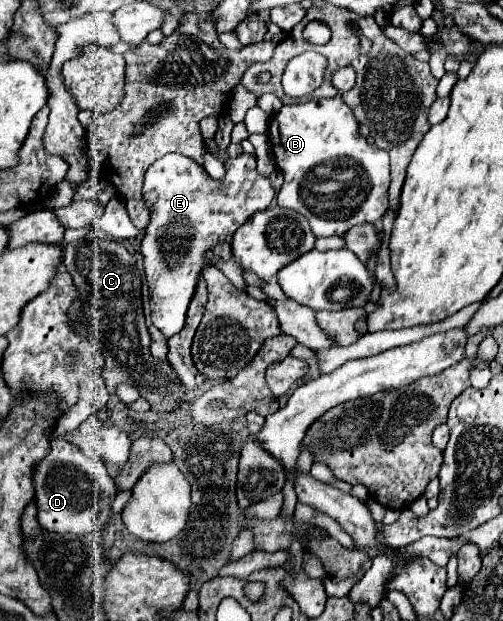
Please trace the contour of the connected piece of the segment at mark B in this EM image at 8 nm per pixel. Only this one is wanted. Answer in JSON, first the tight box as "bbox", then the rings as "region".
{"bbox":[269,97,389,237],"region":[[[341,97],[311,99],[307,103],[283,105],[269,125],[271,149],[277,167],[285,175],[285,183],[277,193],[279,207],[293,209],[307,217],[317,237],[345,235],[349,227],[359,223],[375,223],[387,211],[389,189],[389,155],[379,147],[369,145],[357,131],[357,121]]]}

